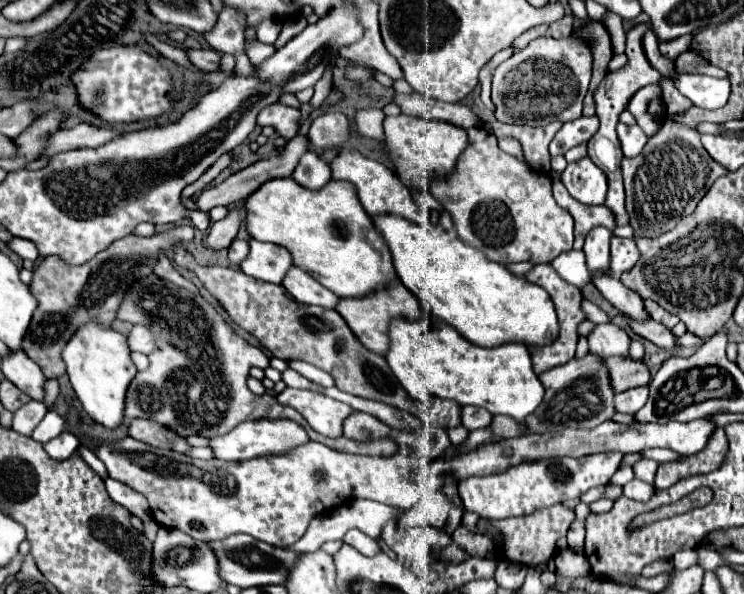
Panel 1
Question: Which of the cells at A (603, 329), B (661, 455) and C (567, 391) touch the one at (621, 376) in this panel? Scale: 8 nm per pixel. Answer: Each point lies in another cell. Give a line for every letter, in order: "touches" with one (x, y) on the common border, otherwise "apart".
A: touches (617, 355)
B: apart
C: touches (609, 375)

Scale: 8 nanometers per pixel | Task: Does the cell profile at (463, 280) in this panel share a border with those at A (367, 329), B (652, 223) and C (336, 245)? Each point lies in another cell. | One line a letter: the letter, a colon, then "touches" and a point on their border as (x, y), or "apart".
A: touches (412, 294)
B: apart
C: touches (387, 247)

